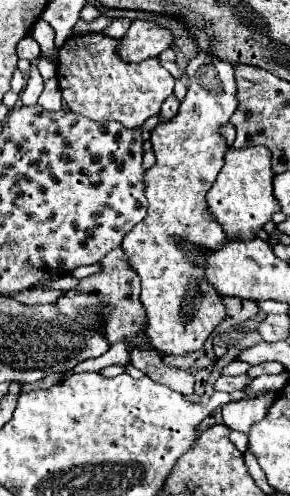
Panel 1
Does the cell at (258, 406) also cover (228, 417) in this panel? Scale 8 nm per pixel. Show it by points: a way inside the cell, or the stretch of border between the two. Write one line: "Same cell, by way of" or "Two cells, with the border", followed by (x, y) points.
Same cell, by way of (244, 417)

